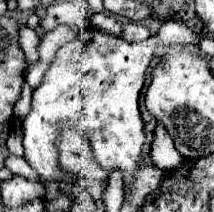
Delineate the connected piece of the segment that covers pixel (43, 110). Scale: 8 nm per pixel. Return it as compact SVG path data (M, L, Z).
M168 21L158 29L156 35L152 35L150 39L146 39L142 43L128 43L122 37L108 35L108 33L98 31L98 29L88 29L78 39L60 47L52 65L46 69L42 83L34 89L30 113L22 121L22 127L24 127L24 159L40 175L40 179L42 181L66 181L66 173L58 165L56 135L58 135L58 125L68 123L68 125L80 127L80 131L84 131L90 137L94 157L106 173L110 173L114 169L120 169L124 173L126 193L128 193L128 187L132 183L136 167L142 161L142 147L144 147L142 129L144 129L144 123L142 123L142 117L138 111L138 95L140 95L140 89L144 87L144 81L146 81L146 69L150 67L150 61L156 57L158 47L180 45L180 43L198 44L198 35L182 21Z

